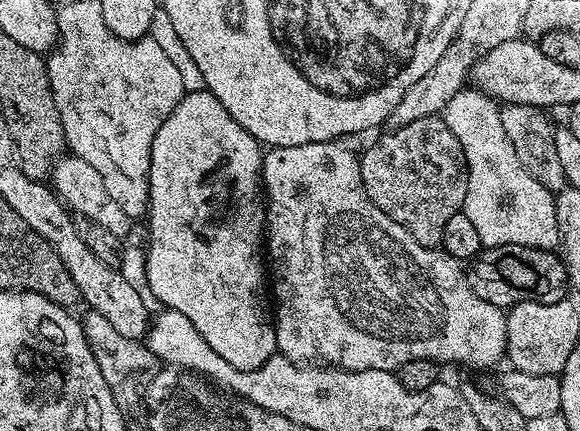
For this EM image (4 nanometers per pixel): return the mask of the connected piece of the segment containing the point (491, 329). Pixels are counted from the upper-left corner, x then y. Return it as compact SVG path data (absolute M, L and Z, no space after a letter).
M341 141L333 142L317 142L316 144L296 144L295 146L271 146L262 155L262 184L264 187L264 205L266 207L266 228L264 231L264 250L268 255L268 270L272 275L272 286L274 282L274 298L272 294L272 302L278 307L273 307L272 314L276 319L274 322L274 331L278 337L278 350L286 358L291 358L293 362L299 364L310 364L315 360L321 360L323 363L331 366L337 366L340 370L388 370L396 372L404 364L408 364L408 360L432 360L439 364L445 362L459 362L462 366L494 366L498 361L506 358L506 314L503 307L493 306L484 300L480 300L480 296L476 296L476 292L472 292L470 287L470 279L467 271L464 269L463 263L447 254L441 248L431 248L420 244L411 236L406 229L400 224L396 224L396 220L392 220L384 212L380 212L380 208L376 208L376 204L372 204L372 200L368 196L368 192L362 183L362 163L357 153L353 154L348 147L342 146Z

